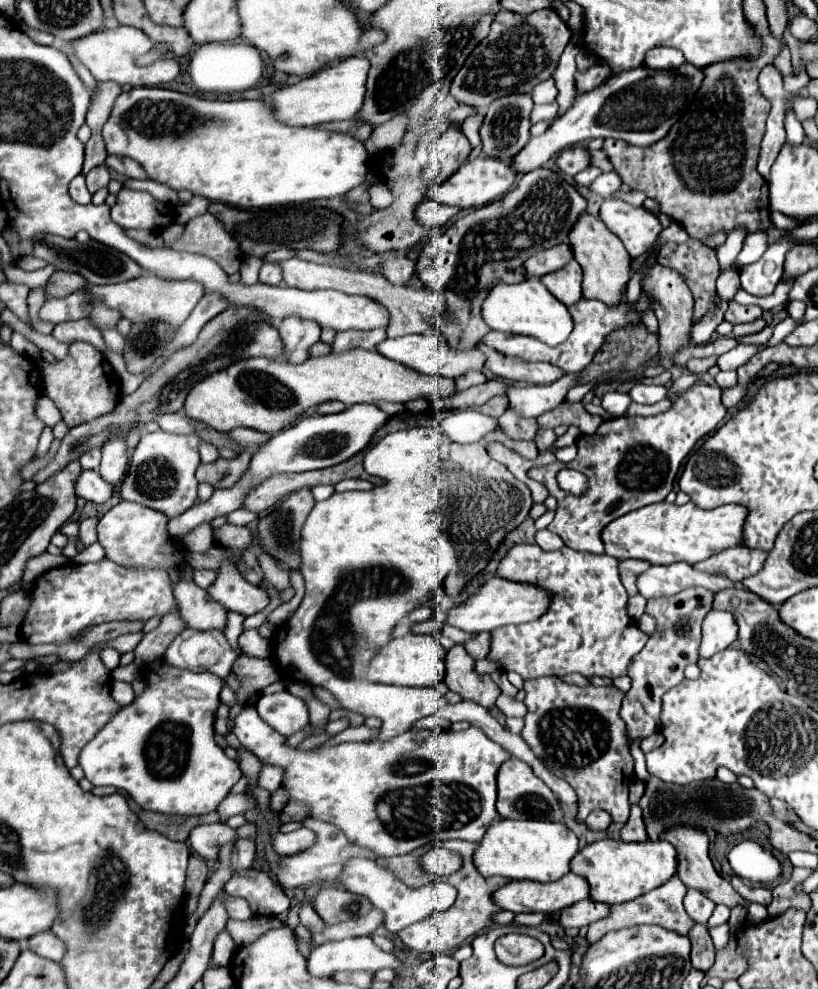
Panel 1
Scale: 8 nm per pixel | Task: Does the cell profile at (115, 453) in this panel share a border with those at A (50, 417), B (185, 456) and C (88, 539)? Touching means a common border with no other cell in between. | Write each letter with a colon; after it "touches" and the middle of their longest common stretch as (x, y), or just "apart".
A: apart
B: touches (125, 474)
C: apart

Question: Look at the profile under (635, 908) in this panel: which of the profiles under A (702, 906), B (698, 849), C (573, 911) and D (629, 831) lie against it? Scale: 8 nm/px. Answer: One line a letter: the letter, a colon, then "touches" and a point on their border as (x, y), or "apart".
A: touches (686, 909)
B: touches (681, 880)
C: touches (601, 918)
D: apart

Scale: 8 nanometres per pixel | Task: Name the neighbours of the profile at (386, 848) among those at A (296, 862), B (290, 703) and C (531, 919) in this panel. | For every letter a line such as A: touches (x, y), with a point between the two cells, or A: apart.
A: touches (345, 835)
B: touches (268, 723)
C: apart

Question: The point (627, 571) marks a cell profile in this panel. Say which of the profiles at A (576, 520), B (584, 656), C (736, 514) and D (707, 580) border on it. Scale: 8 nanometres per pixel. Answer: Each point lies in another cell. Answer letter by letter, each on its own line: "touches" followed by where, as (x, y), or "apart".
A: apart
B: touches (620, 579)
C: touches (636, 558)
D: touches (638, 577)

